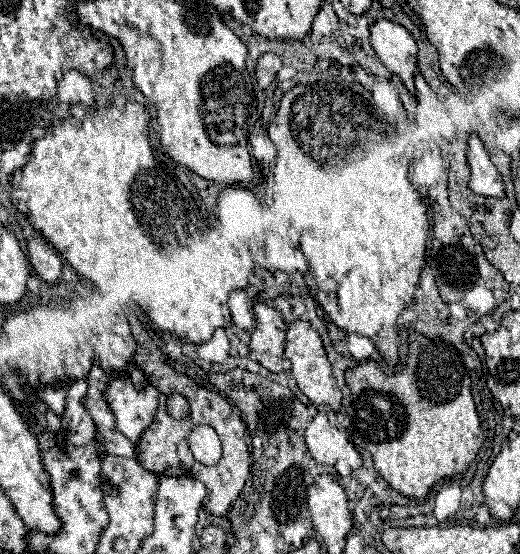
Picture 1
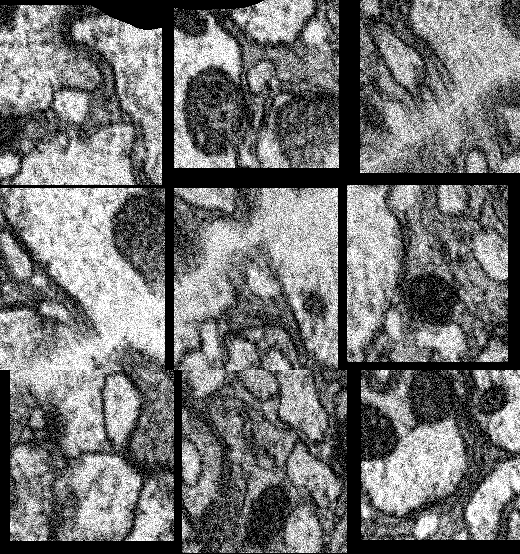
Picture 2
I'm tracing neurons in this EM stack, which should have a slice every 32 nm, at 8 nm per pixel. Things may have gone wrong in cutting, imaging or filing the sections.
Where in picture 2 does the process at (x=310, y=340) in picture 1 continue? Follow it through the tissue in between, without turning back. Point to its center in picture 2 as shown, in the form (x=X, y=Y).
(x=301, y=407)

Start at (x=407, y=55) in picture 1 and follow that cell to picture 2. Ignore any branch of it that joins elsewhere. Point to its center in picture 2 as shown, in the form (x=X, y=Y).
(x=405, y=63)

